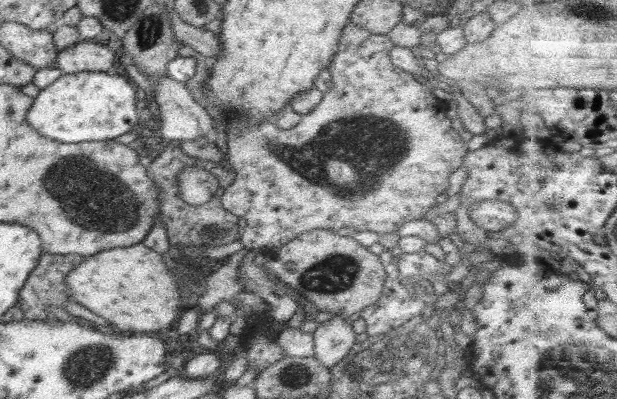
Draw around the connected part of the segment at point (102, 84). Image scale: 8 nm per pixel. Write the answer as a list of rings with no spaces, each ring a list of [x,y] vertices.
[[[80,71],[78,73],[63,74],[53,81],[46,89],[33,99],[26,115],[26,122],[33,131],[40,135],[60,141],[60,143],[82,143],[82,141],[113,140],[135,128],[139,123],[139,111],[136,101],[141,96],[136,86],[127,77],[117,71]]]

